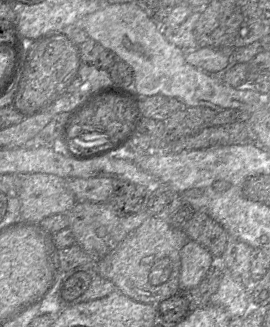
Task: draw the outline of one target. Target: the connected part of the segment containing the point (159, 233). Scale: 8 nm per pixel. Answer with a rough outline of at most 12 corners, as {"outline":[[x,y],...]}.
{"outline":[[150,216],[94,271],[132,300],[180,292],[189,238]]}

